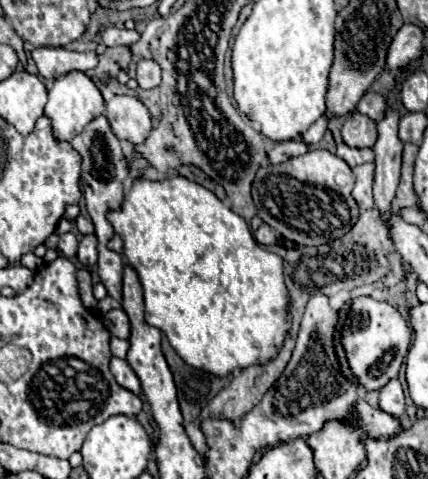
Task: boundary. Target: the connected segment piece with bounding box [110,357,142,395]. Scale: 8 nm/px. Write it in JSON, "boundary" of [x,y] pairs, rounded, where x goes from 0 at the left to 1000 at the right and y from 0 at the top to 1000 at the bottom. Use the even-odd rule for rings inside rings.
{"boundary":[[[262,745],[262,754],[257,754],[257,775],[262,775],[262,783],[271,787],[271,795],[276,795],[290,812],[299,812],[299,816],[308,816],[308,820],[318,820],[318,825],[332,820],[327,791],[318,787],[318,779],[308,775],[308,766],[299,762],[294,749]]]}

